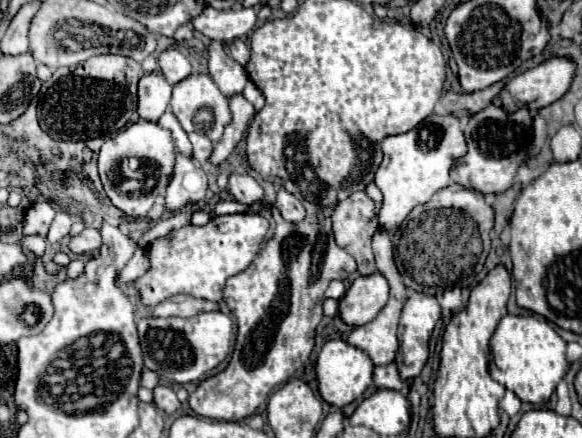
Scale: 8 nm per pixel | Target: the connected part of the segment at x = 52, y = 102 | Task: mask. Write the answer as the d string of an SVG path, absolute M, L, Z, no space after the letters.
M117 54L93 56L83 64L79 64L77 68L73 68L67 76L61 76L53 84L49 84L39 98L39 112L37 112L39 126L53 140L71 140L71 142L115 134L121 128L125 128L137 110L137 92L133 94L125 82L125 60L127 60L125 56L117 56Z

